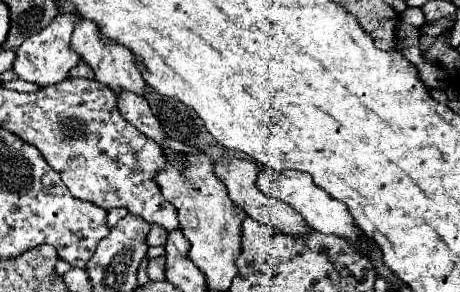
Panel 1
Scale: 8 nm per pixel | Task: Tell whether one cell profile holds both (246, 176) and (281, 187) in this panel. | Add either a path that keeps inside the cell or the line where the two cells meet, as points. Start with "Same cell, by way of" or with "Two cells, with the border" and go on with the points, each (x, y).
Two cells, with the border (259, 171), (257, 187), (267, 195), (275, 196), (287, 202), (294, 210), (301, 214), (301, 217), (315, 231)

